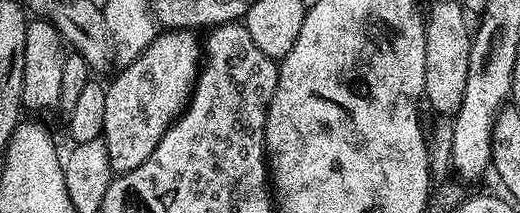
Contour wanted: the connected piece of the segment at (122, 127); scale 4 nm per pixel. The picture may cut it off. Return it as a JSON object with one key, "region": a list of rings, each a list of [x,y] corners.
{"region":[[[161,30],[153,43],[149,43],[133,63],[112,84],[106,87],[106,113],[104,114],[104,134],[102,136],[108,150],[108,163],[113,172],[123,173],[142,163],[162,141],[169,127],[180,118],[190,102],[196,80],[202,70],[202,43],[196,40],[195,30]]]}

